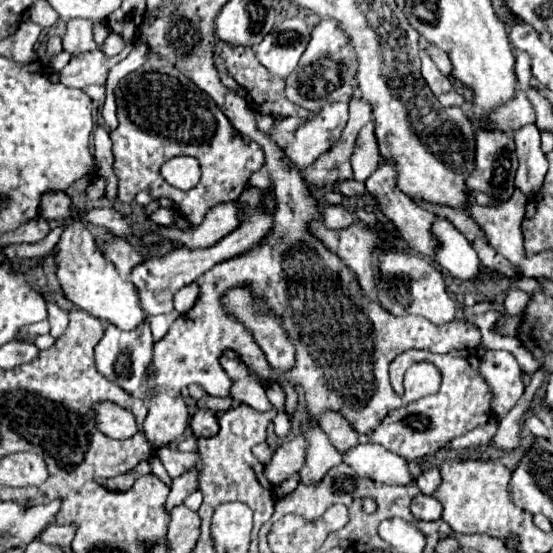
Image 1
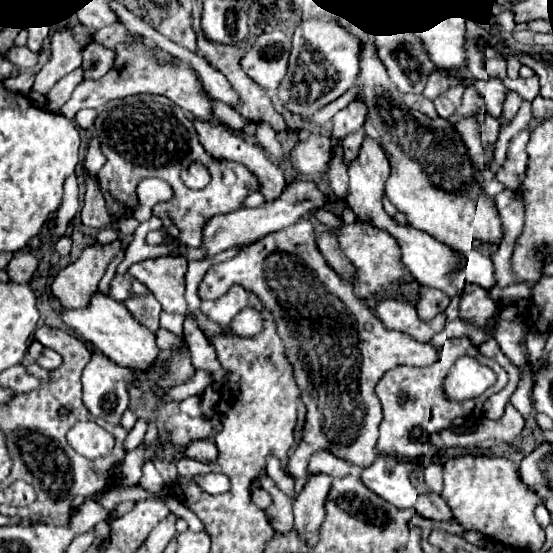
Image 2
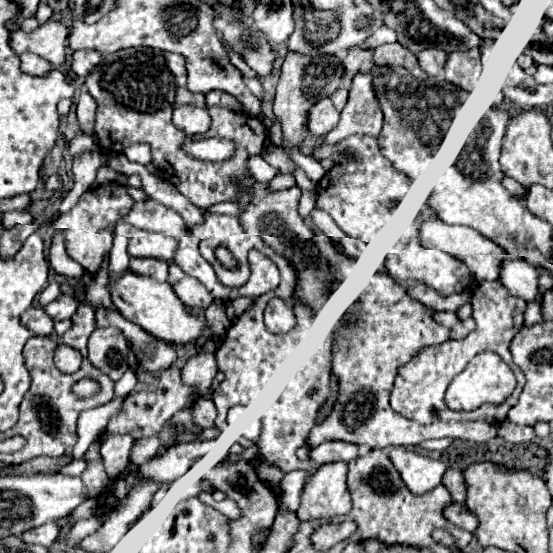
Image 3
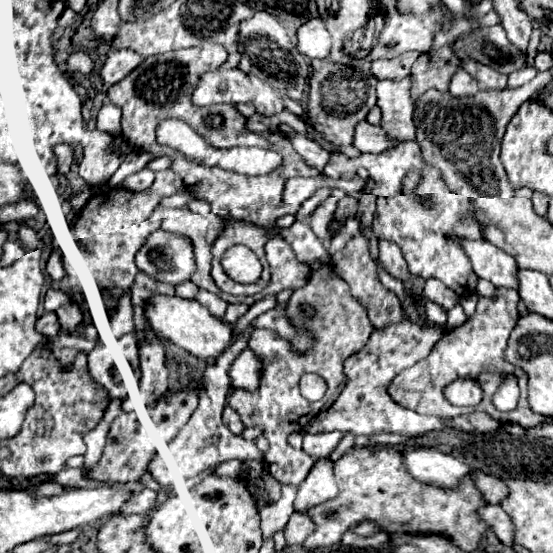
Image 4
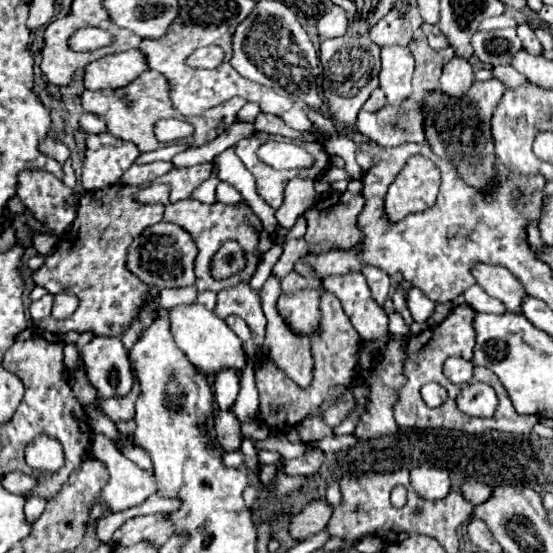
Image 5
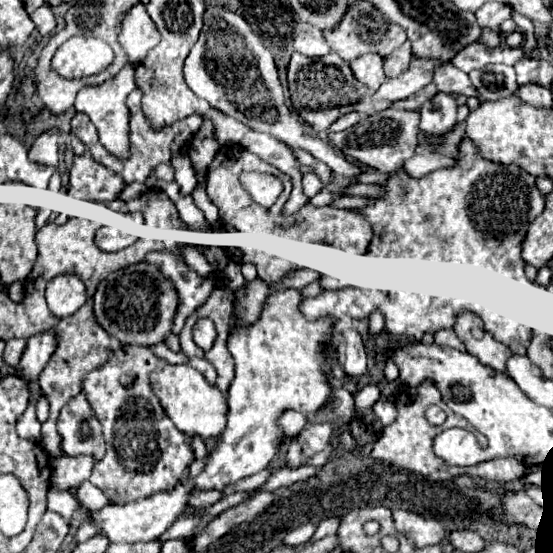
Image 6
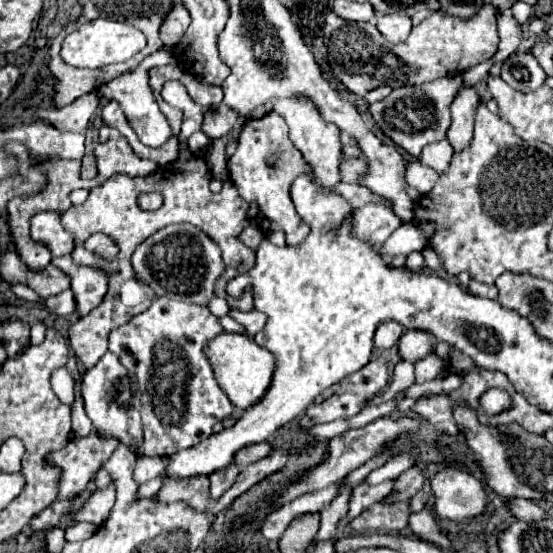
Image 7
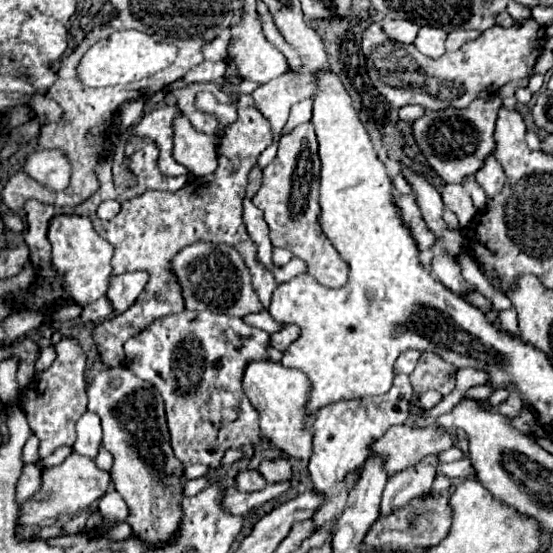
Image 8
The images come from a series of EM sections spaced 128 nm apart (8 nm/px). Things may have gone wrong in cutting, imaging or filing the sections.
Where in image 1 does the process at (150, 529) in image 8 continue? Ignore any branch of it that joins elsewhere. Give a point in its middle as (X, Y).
(122, 356)

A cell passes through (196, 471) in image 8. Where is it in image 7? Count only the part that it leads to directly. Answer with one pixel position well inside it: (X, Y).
(147, 468)

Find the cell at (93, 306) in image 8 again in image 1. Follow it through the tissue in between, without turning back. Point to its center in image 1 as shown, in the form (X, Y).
(10, 355)

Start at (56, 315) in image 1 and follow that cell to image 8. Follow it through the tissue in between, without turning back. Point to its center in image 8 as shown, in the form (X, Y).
(123, 290)

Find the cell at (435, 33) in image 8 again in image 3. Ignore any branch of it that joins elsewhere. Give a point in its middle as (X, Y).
(361, 116)

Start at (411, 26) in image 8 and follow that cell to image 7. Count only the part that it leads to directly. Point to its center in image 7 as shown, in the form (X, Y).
(344, 8)

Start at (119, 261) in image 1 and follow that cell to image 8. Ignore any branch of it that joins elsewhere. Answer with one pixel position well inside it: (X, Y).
(213, 277)

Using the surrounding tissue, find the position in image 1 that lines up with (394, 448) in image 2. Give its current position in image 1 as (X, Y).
(404, 435)

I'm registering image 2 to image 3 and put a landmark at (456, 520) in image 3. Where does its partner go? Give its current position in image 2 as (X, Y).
(450, 523)

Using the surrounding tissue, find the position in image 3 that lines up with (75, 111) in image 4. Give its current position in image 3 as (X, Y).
(49, 102)

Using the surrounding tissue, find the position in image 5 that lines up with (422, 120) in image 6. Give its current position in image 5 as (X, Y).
(445, 97)

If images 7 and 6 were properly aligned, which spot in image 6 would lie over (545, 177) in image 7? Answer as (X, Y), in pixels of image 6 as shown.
(526, 194)

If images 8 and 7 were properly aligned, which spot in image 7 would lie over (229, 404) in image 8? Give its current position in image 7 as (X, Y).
(211, 388)

